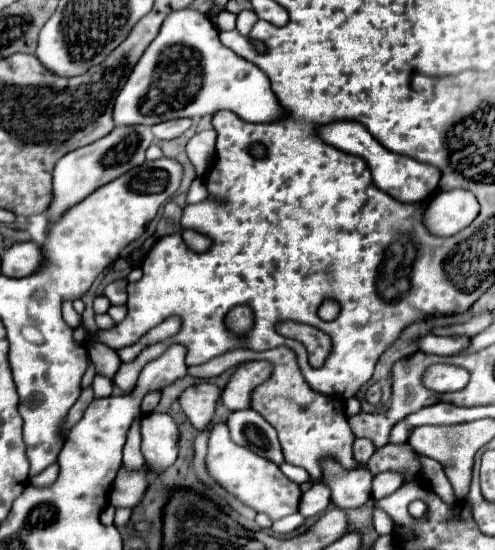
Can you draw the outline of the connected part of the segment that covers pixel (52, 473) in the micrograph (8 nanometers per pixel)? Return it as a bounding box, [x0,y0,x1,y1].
[30,463,60,487]

